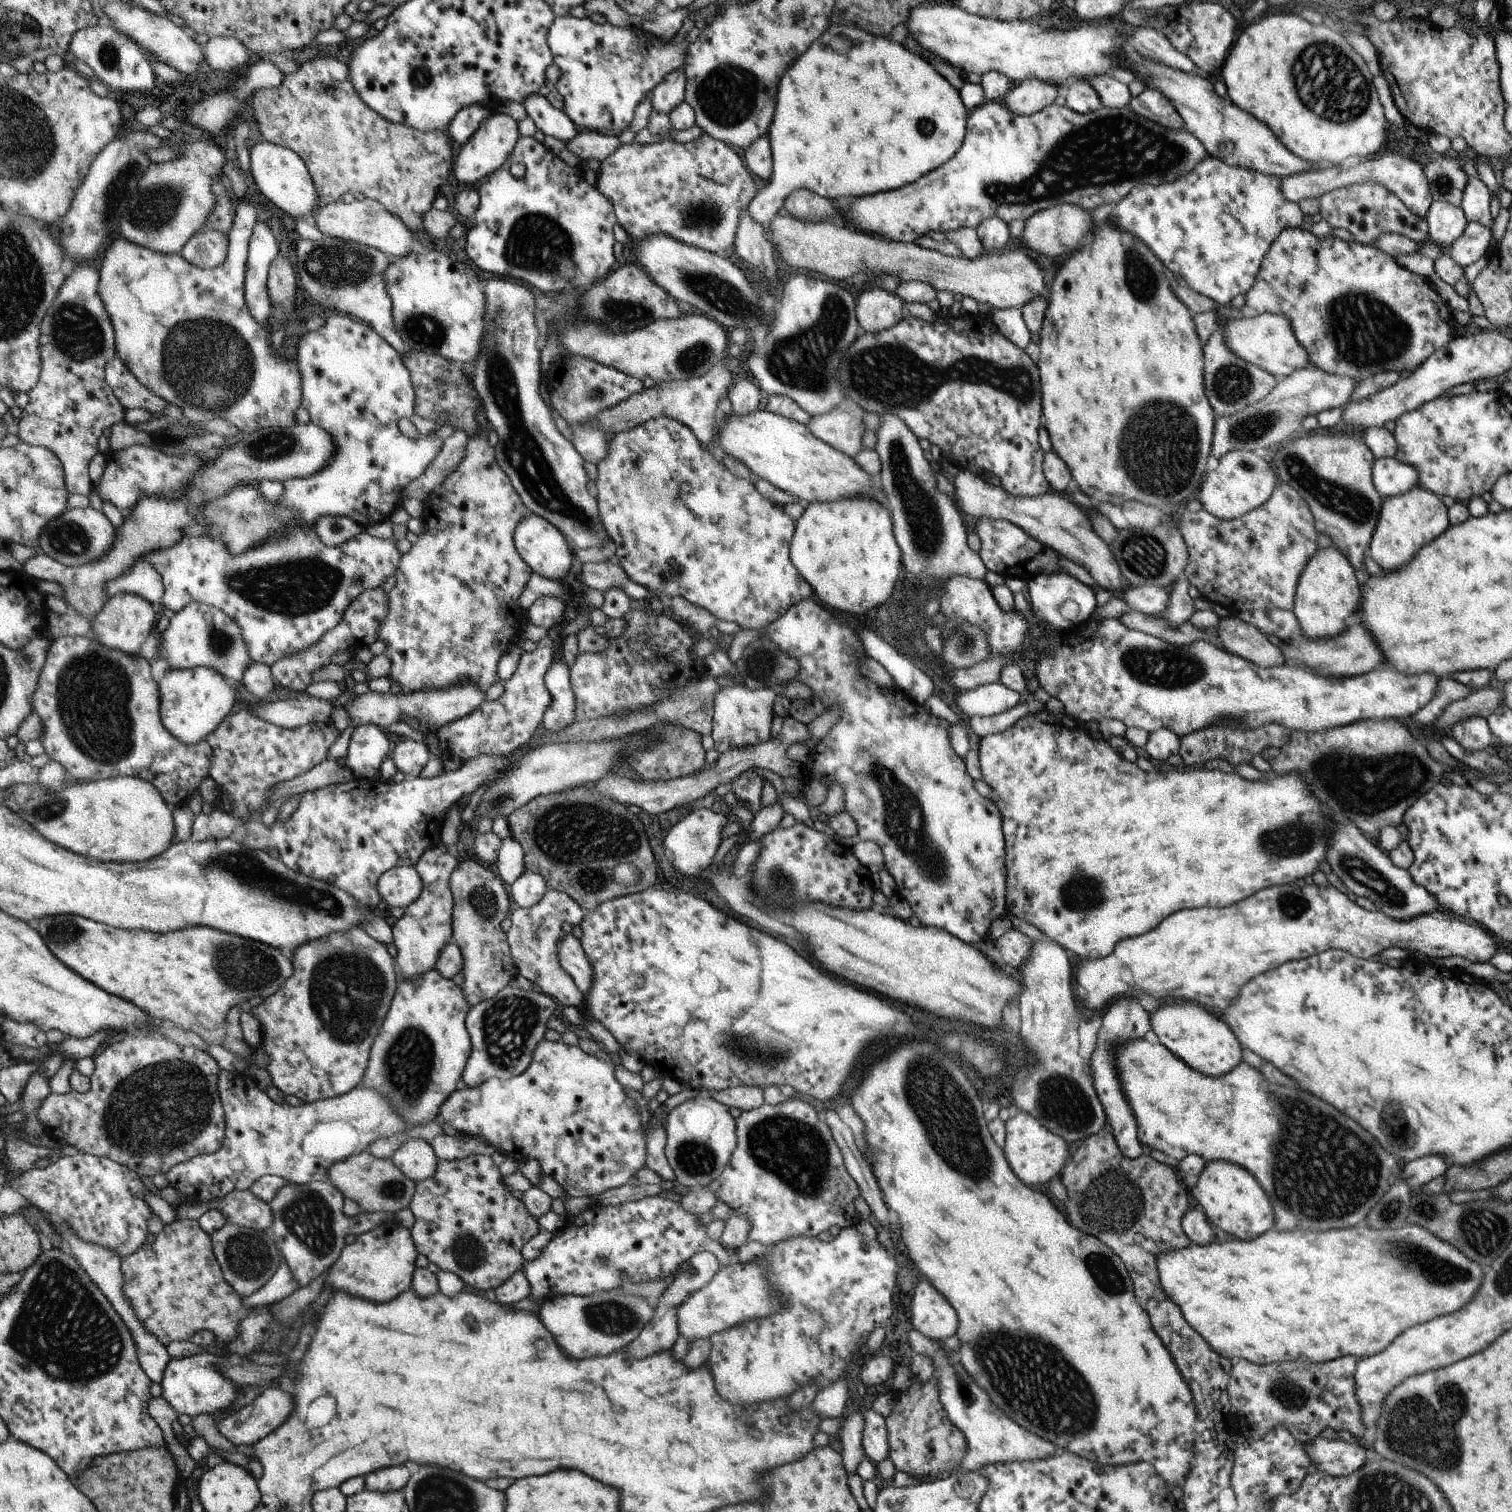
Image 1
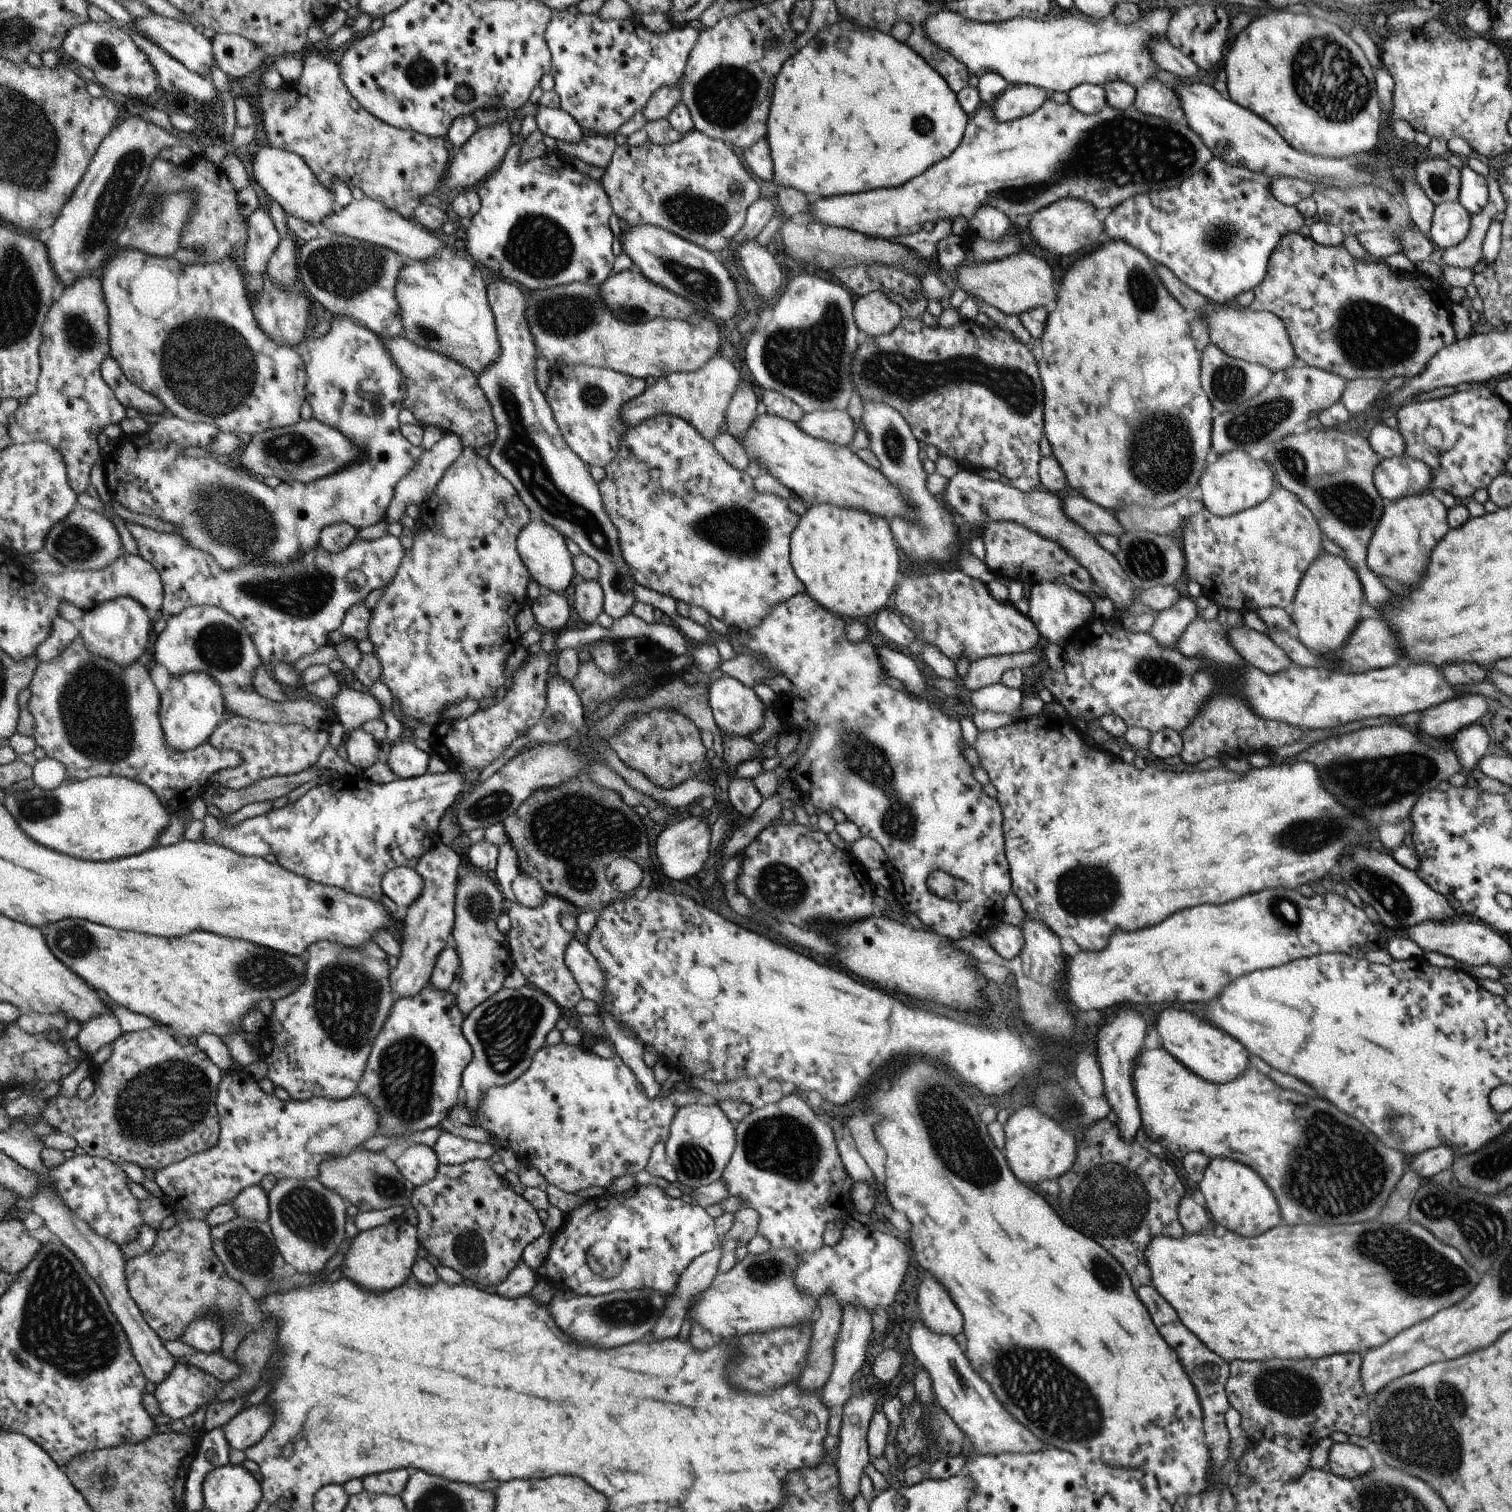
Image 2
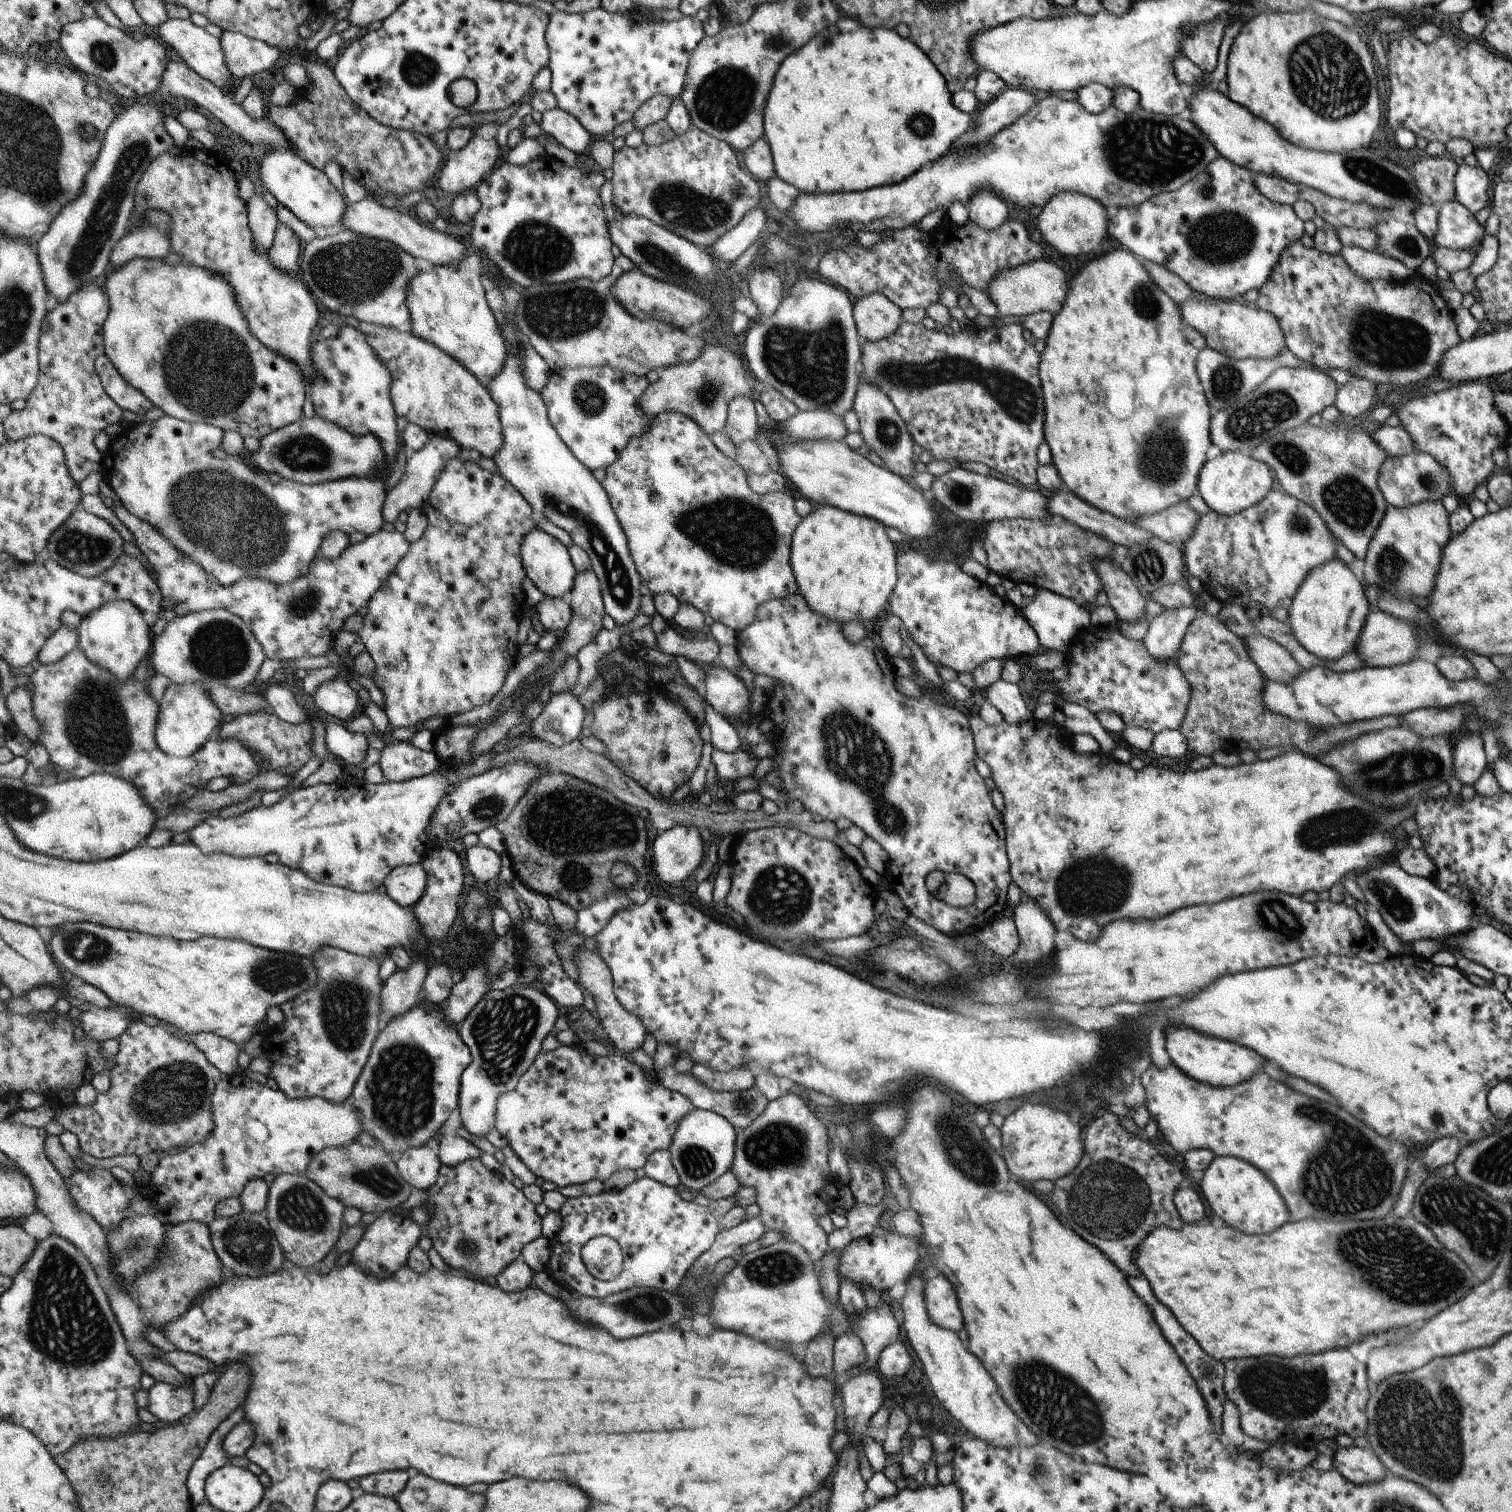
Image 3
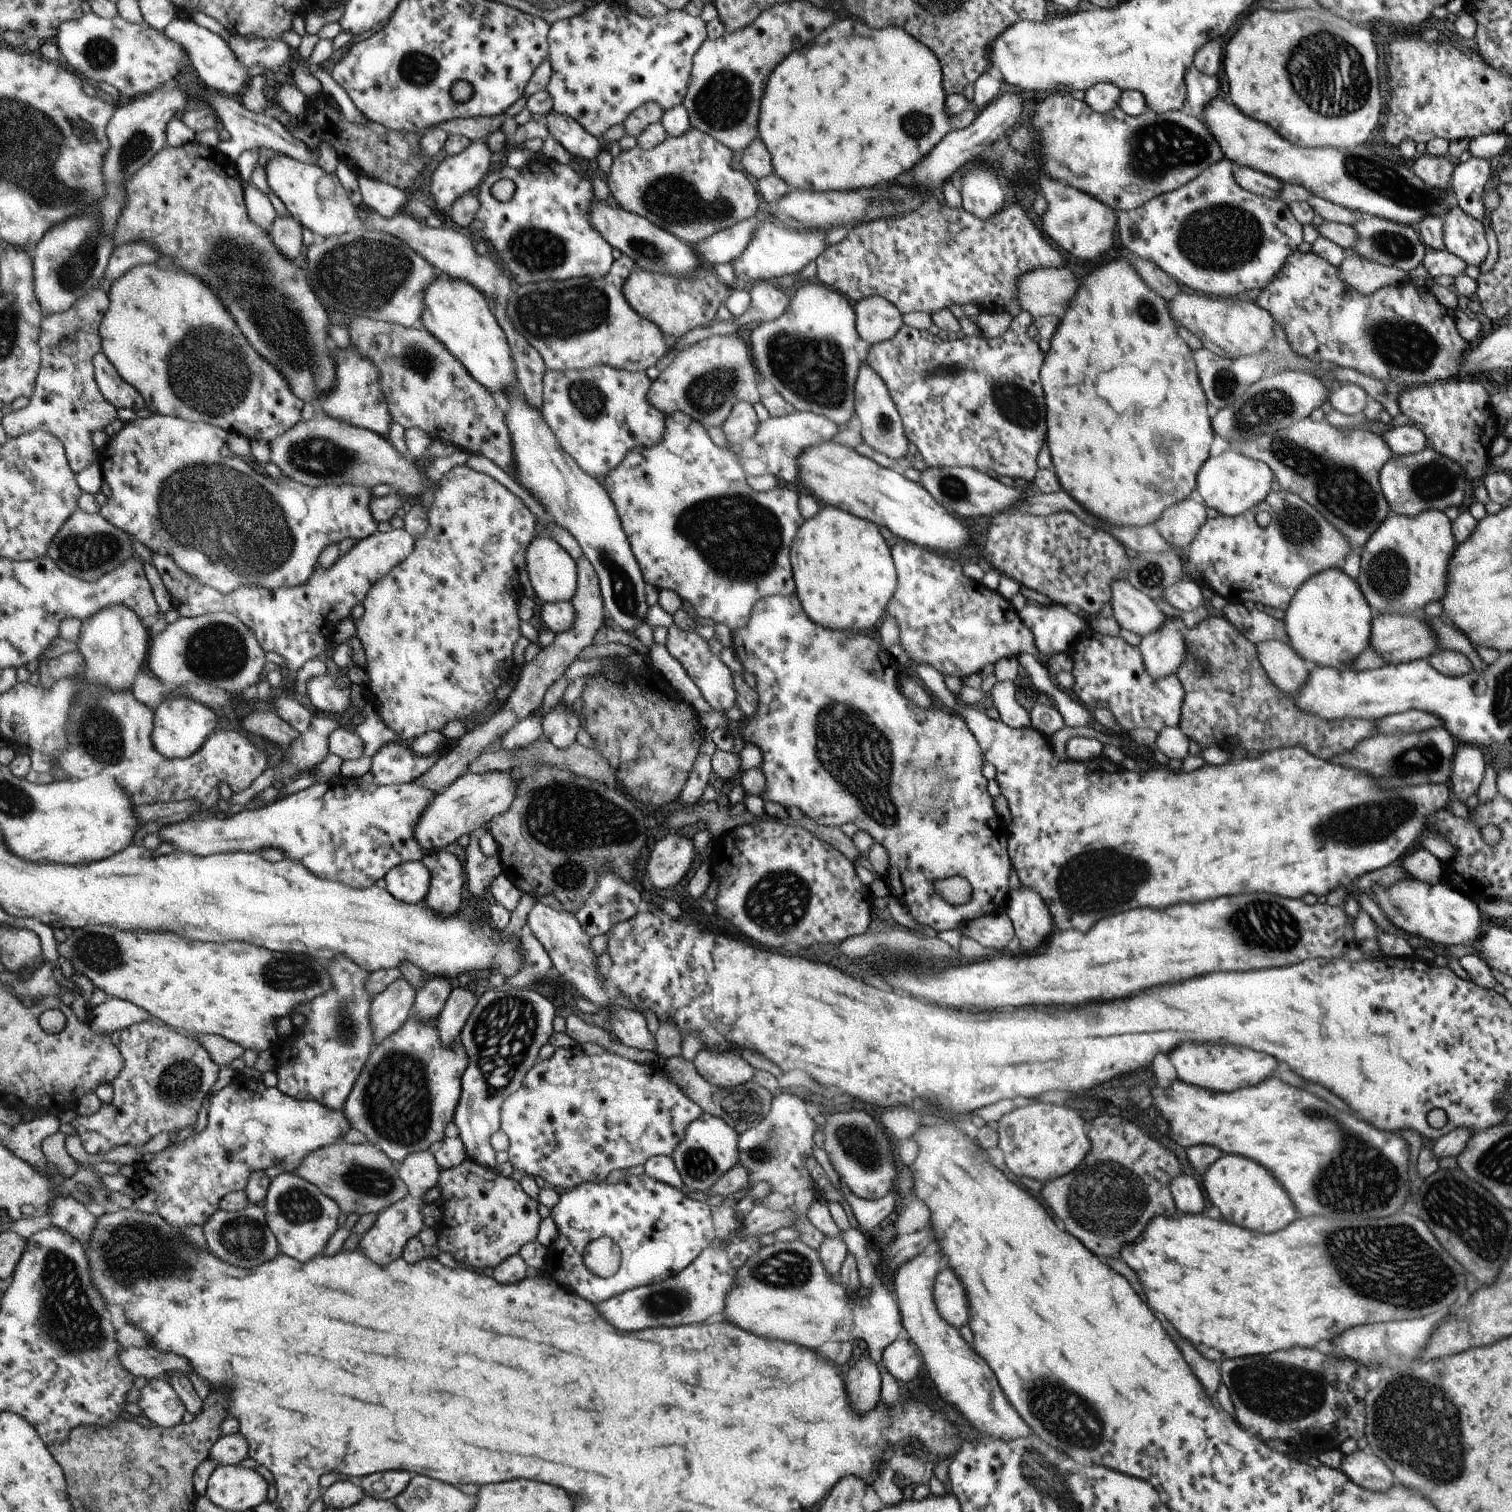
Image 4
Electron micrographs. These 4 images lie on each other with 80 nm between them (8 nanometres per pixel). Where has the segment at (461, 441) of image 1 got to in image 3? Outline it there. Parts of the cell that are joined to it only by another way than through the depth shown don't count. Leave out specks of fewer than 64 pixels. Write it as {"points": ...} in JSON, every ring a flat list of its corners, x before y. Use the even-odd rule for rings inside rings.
{"points":[[434,436,419,451,410,452,406,461,406,470,400,482,388,491,383,508,384,519,392,524,404,510,419,509,428,500,436,486,433,476,445,470,449,460,452,460,461,451,459,444,452,439]]}

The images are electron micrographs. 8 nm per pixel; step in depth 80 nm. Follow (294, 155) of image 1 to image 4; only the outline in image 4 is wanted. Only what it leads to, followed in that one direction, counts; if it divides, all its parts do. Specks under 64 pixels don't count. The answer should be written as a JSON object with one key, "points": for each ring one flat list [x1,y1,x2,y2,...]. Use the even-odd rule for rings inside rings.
{"points":[[282,154,272,158,266,164,265,170,271,192,284,202,294,220,302,227,308,228,317,239,342,236,358,225,358,208,350,202,336,174,326,174,316,164,294,160]]}

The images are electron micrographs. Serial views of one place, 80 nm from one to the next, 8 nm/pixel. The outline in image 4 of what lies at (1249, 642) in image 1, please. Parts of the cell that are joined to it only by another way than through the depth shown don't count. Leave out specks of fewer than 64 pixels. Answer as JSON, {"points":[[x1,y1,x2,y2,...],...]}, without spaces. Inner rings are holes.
{"points":[[1265,640,1255,644,1256,654,1267,677,1282,693,1296,692,1308,678,1308,668,1295,650,1279,640]]}

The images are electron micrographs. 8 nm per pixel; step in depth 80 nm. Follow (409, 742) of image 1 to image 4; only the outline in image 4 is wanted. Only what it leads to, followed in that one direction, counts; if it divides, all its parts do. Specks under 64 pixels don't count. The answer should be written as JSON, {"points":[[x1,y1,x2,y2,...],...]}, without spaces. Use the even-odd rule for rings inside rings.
{"points":[[388,743,373,754,370,772,376,785,393,785,415,781,421,777,440,755,437,749,425,756,414,753,409,743]]}

